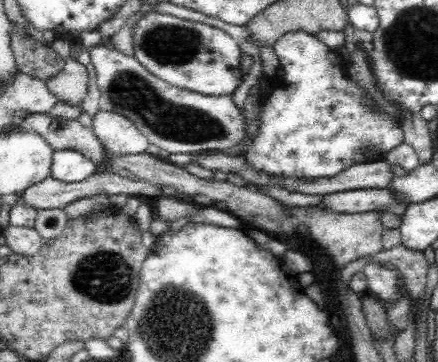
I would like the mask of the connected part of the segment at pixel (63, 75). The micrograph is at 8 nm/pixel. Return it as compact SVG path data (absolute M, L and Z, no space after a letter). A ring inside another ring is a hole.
M67 59L65 67L55 77L47 79L45 82L57 100L63 101L73 108L80 107L88 92L86 68L83 64L71 59Z

